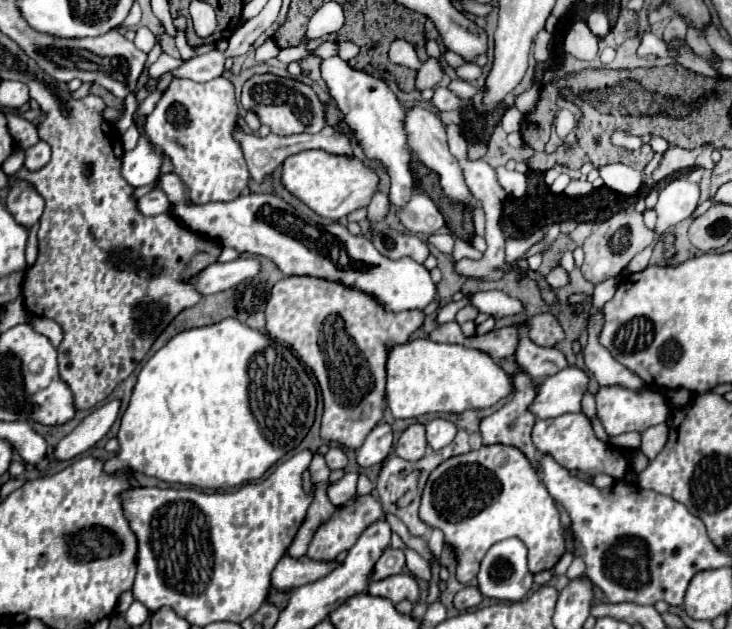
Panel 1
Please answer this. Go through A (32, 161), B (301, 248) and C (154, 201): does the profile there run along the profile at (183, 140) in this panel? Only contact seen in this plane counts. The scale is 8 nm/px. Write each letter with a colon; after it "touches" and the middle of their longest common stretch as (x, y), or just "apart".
A: apart
B: touches (203, 202)
C: apart

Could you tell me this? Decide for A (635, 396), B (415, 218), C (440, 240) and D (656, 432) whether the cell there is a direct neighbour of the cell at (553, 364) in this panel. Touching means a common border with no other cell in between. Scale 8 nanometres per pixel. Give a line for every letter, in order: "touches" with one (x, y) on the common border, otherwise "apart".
A: apart
B: apart
C: apart
D: apart

